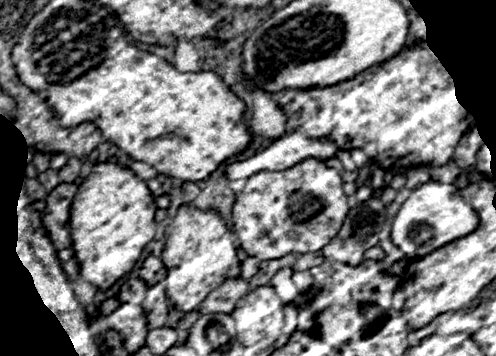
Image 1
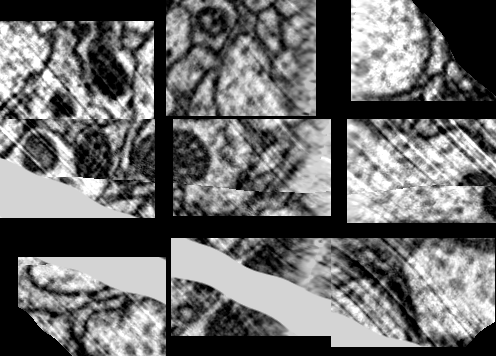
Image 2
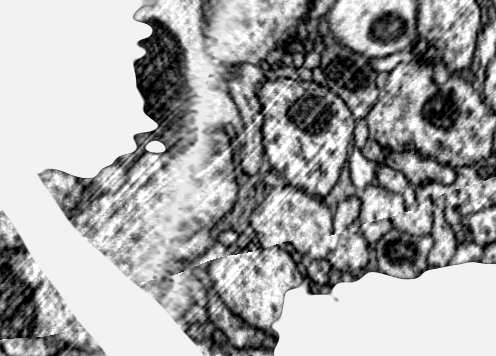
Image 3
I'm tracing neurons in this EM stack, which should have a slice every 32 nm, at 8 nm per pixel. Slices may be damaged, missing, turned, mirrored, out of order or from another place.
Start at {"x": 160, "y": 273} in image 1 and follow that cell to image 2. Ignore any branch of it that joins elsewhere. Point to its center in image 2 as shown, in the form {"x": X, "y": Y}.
{"x": 284, "y": 67}

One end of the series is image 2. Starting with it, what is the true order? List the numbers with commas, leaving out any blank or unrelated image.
2, 3, 1

